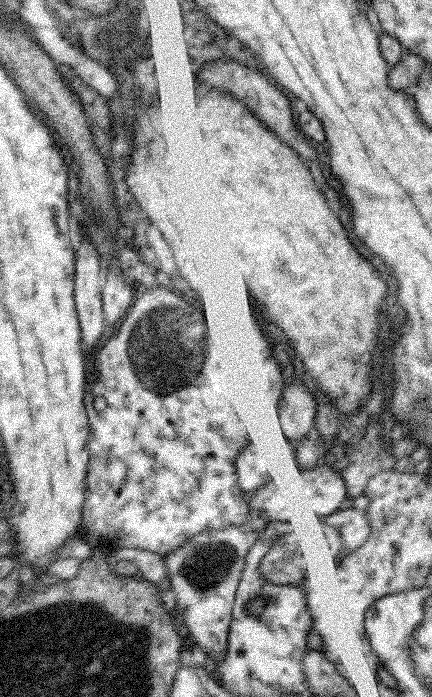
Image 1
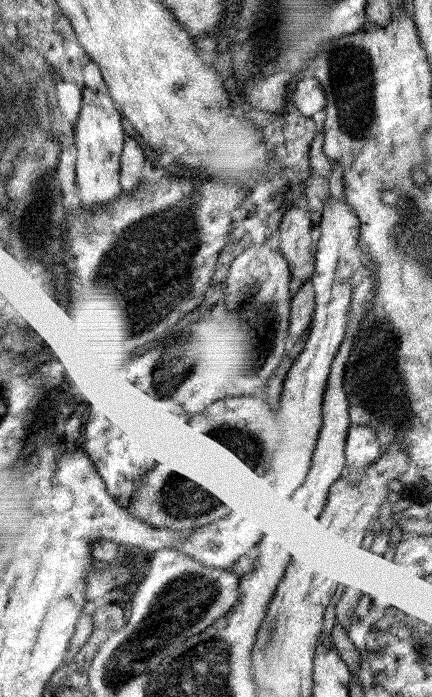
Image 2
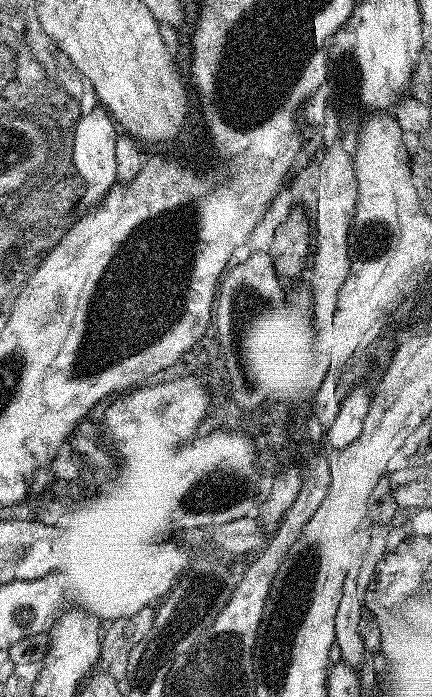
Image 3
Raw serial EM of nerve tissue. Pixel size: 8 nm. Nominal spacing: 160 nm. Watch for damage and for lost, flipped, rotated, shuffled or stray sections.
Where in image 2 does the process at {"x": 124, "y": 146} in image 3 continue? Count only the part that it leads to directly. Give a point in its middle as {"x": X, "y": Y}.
{"x": 132, "y": 174}

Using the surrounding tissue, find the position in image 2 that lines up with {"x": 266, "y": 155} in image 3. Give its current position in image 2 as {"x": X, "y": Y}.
{"x": 276, "y": 126}

